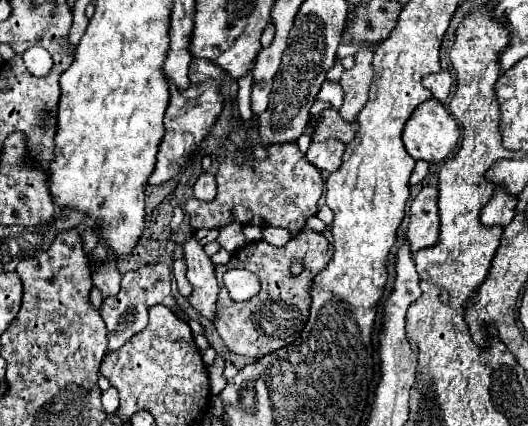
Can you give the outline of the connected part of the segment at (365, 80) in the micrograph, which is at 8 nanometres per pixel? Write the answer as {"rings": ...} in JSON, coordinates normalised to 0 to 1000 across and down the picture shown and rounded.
{"rings":[[[691,110],[684,124],[672,129],[672,157],[661,167],[650,167],[650,176],[642,185],[646,204],[653,214],[653,232],[650,232],[642,265],[653,284],[669,284],[695,242],[699,204],[706,190],[703,138],[706,138],[706,124]]]}

